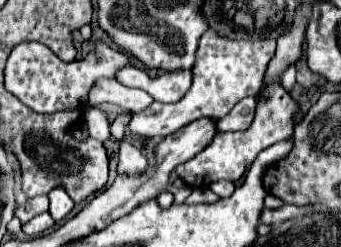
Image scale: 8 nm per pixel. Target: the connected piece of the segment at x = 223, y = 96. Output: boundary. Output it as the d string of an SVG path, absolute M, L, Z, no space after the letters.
M206 30L196 50L196 62L192 66L192 84L186 96L174 104L154 102L144 112L134 114L130 122L132 134L164 138L198 118L218 120L226 116L242 98L258 94L258 86L262 86L262 74L266 72L268 62L274 58L275 50L274 38L230 40L226 36L220 36L216 30Z

